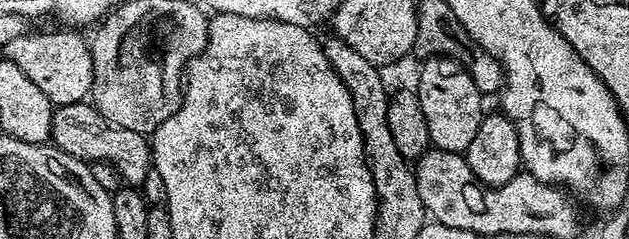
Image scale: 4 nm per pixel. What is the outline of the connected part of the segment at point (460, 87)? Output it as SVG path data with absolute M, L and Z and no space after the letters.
M430 56L425 59L422 71L418 74L418 86L416 93L420 100L420 108L424 108L424 120L428 120L428 136L431 143L437 149L447 150L453 154L462 154L472 144L472 139L476 137L476 128L480 128L484 117L482 102L484 96L476 88L474 78L469 72L456 61L455 58L443 58L441 56Z

